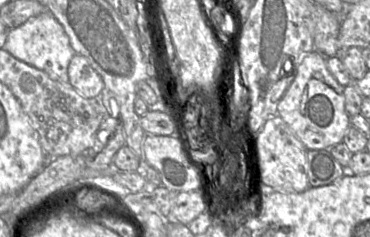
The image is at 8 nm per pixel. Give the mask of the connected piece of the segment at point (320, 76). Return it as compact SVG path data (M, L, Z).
M317 51L303 55L295 78L277 107L277 114L307 150L326 150L341 143L351 126L345 110L344 87L329 72L326 59Z

